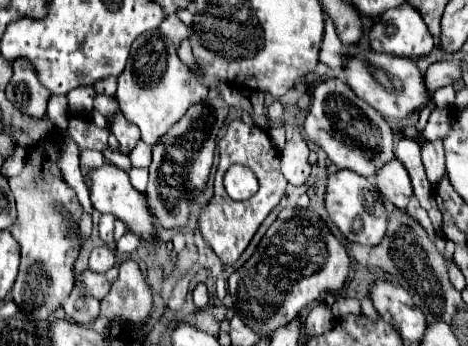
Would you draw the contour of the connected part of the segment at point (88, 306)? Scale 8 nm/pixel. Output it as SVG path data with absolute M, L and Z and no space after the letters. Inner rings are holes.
M77 279L71 295L63 303L63 309L67 313L67 319L87 325L91 319L95 319L99 315L99 301L85 295L85 291L81 291L81 283Z

